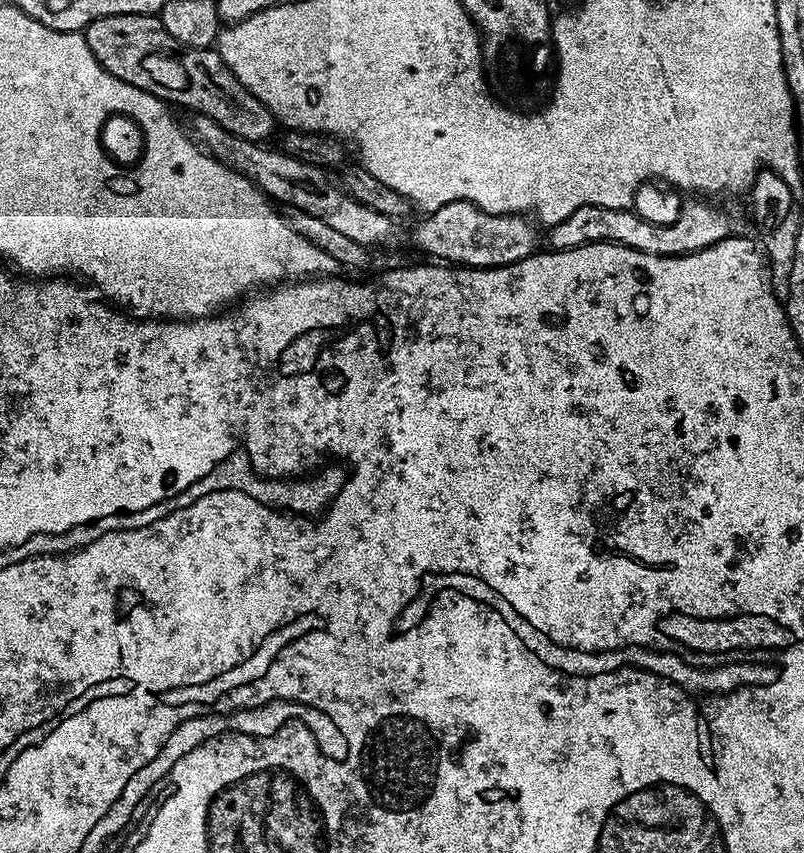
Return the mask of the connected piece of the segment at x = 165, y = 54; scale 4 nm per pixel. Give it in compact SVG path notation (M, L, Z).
M114 14L90 22L83 29L94 58L114 78L138 86L169 106L189 108L190 113L213 119L238 138L268 142L278 121L226 66L215 47L188 48L165 30L155 15Z

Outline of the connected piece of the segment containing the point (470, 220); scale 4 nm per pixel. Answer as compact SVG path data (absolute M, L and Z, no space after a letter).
M459 200L421 217L412 232L413 246L418 251L425 252L428 255L425 257L436 262L445 262L450 266L501 268L525 260L538 248L537 225L524 214L518 216L490 214L470 202Z

